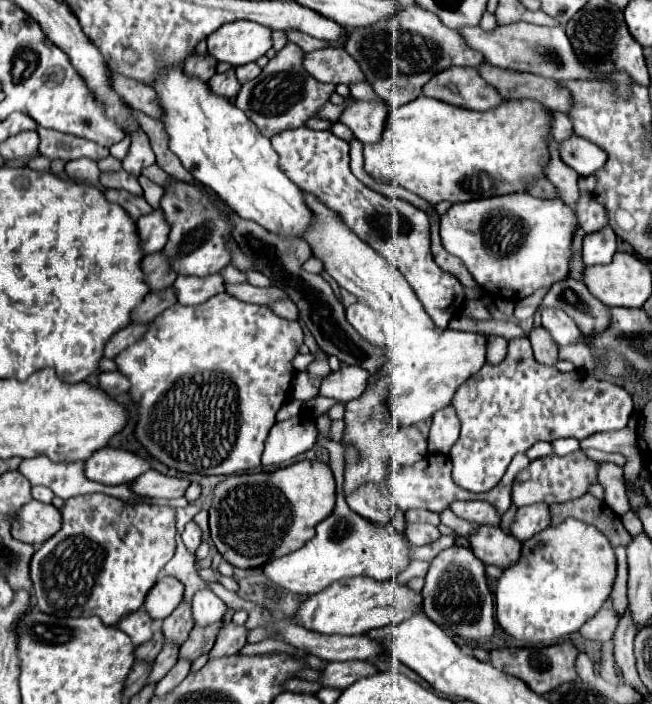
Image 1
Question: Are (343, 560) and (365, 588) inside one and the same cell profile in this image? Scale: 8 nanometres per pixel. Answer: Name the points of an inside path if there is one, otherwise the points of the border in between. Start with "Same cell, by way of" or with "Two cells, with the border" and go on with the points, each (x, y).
Two cells, with the border (306, 597), (320, 593), (320, 591), (324, 591), (332, 583), (342, 579), (352, 577), (369, 577), (376, 581), (391, 581), (395, 579)

